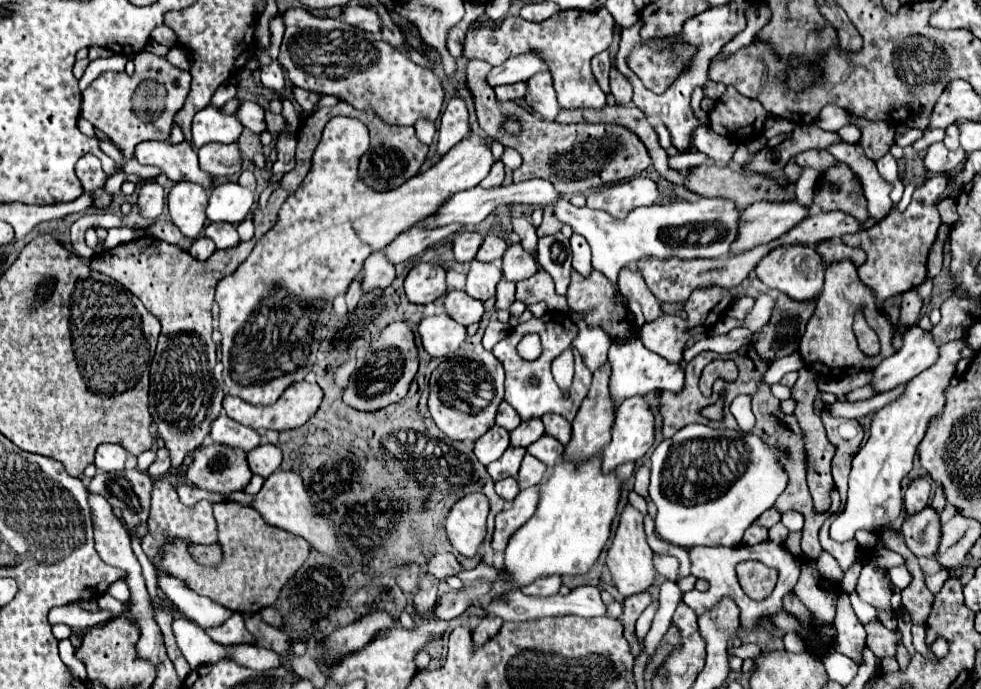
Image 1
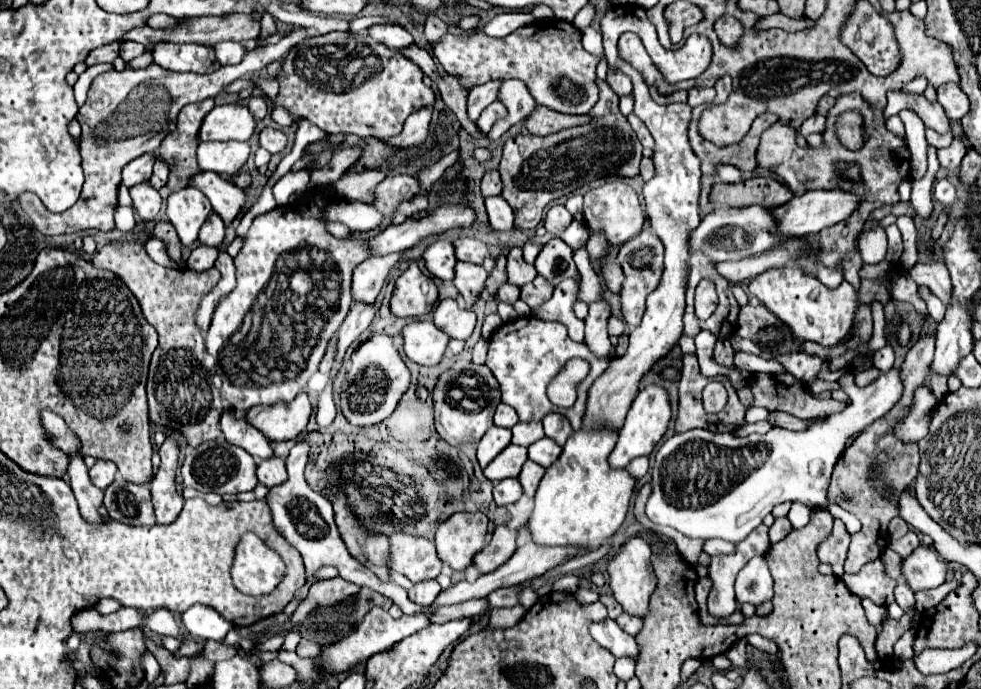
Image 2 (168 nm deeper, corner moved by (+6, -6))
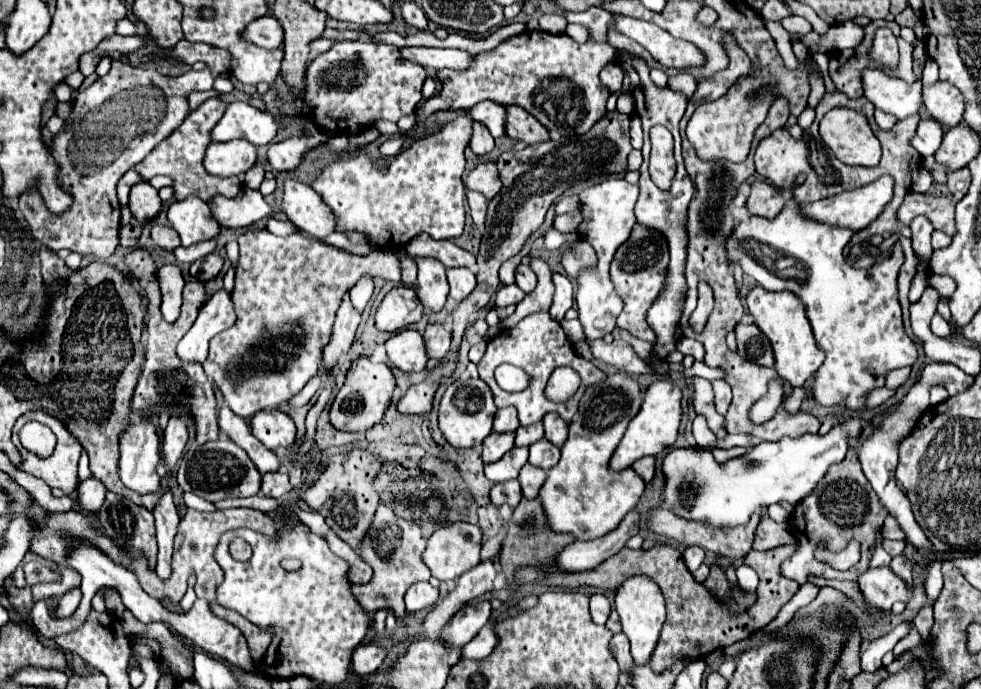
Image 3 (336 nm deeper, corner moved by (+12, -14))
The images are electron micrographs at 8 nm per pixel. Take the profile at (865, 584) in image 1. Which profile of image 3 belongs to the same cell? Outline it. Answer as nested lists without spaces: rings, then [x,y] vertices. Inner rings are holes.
[[[876,545],[876,549],[874,549],[874,557],[872,557],[872,563],[870,563],[870,567],[884,567],[884,565],[888,565],[892,561],[892,557],[882,549],[882,545]]]

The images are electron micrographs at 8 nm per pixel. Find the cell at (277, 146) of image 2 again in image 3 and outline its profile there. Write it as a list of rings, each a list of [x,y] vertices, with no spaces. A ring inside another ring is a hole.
[[[308,119],[302,135],[274,143],[268,149],[268,161],[276,171],[294,171],[310,149],[316,149],[316,147],[328,143],[330,137],[332,135],[324,135],[324,131],[320,131],[320,127],[316,127],[316,123],[312,123],[312,119]]]

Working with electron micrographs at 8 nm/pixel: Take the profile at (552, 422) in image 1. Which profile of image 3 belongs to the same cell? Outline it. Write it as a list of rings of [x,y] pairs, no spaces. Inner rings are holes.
[[[548,413],[548,415],[544,415],[542,423],[544,423],[544,431],[546,431],[544,437],[550,443],[554,443],[556,447],[562,447],[564,441],[566,441],[566,437],[568,437],[568,425],[560,419],[560,415]]]

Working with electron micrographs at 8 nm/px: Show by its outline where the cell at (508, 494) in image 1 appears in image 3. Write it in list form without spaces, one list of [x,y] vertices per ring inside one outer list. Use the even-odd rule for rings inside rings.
[[[512,479],[508,483],[496,483],[490,491],[490,499],[494,505],[502,505],[508,503],[510,507],[516,507],[522,499],[522,491],[520,491],[520,481]]]

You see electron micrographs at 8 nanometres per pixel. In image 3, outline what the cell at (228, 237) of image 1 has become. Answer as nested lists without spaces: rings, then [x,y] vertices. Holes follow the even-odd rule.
[[[226,291],[214,293],[212,299],[204,303],[204,307],[200,309],[194,325],[180,339],[176,349],[178,357],[184,359],[186,363],[204,363],[208,355],[208,341],[216,333],[232,327],[234,321],[236,321],[236,313],[230,295]]]

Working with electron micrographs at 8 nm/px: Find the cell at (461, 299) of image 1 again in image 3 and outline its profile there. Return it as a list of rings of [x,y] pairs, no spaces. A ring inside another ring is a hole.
[[[428,325],[424,333],[424,343],[428,351],[428,359],[444,359],[450,351],[450,331],[442,325]]]

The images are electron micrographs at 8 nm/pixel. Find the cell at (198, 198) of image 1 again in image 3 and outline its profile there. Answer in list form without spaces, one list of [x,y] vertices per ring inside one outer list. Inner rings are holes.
[[[200,197],[174,201],[168,209],[168,219],[180,235],[184,247],[200,241],[210,241],[220,235],[220,225],[212,217],[210,207]]]

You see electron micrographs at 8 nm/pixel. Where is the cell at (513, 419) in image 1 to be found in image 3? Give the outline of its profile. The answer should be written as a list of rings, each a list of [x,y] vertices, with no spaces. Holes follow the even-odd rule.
[[[504,407],[496,411],[494,417],[494,431],[506,433],[506,431],[516,431],[520,427],[518,417],[516,417],[516,407]]]

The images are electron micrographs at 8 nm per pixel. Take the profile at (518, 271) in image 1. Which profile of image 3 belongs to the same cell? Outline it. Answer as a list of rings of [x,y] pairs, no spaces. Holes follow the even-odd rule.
[[[518,265],[518,269],[516,269],[516,285],[524,293],[530,293],[536,287],[536,275],[528,265]]]

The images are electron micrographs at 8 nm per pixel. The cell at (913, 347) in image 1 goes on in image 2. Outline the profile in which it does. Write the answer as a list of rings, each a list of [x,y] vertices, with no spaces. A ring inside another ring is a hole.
[[[896,367],[880,373],[880,377],[866,387],[858,387],[852,373],[844,373],[838,383],[852,399],[850,405],[842,413],[834,413],[806,431],[772,427],[764,435],[752,433],[748,437],[738,437],[732,433],[690,429],[672,435],[660,445],[654,457],[652,495],[646,503],[650,521],[668,525],[690,539],[724,539],[740,543],[764,521],[774,505],[800,501],[808,507],[827,506],[834,518],[843,521],[849,534],[858,532],[860,521],[828,501],[830,475],[842,455],[846,439],[884,417],[902,397],[904,383],[902,371]]]

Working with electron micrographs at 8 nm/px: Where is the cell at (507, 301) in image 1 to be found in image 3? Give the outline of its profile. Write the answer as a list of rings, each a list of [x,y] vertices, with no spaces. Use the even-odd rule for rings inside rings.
[[[504,285],[498,293],[496,293],[496,297],[494,297],[494,301],[496,301],[496,305],[500,307],[500,309],[504,309],[506,305],[516,305],[516,303],[520,303],[522,299],[524,299],[524,291],[520,291],[520,287],[516,287],[516,285]]]

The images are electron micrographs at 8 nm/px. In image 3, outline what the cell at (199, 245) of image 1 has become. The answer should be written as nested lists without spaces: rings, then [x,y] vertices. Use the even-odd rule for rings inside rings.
[[[212,253],[212,255],[206,255],[204,259],[198,259],[196,263],[190,265],[190,275],[202,283],[214,279],[220,269],[224,265],[224,259],[218,255],[218,253]]]

